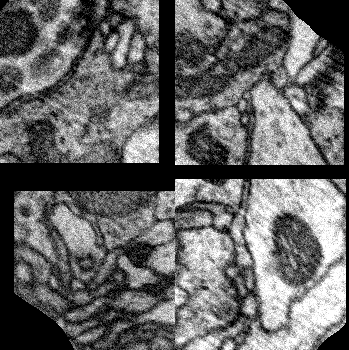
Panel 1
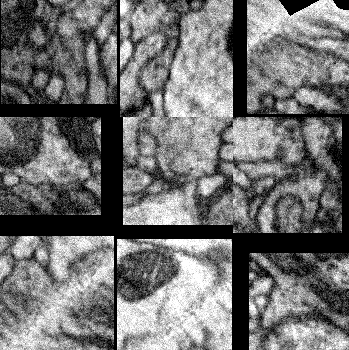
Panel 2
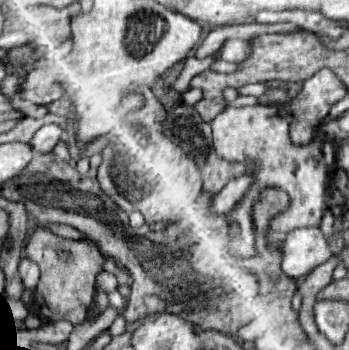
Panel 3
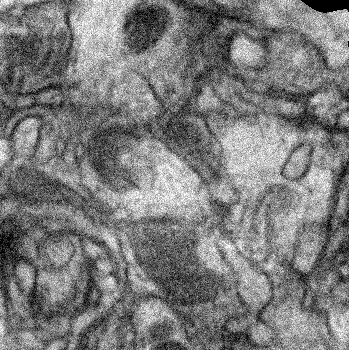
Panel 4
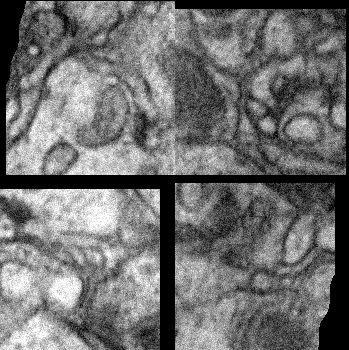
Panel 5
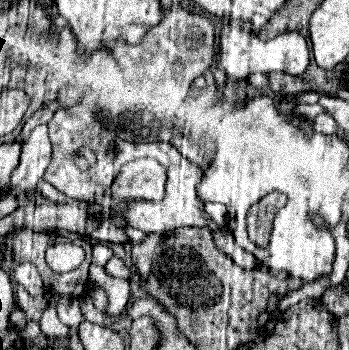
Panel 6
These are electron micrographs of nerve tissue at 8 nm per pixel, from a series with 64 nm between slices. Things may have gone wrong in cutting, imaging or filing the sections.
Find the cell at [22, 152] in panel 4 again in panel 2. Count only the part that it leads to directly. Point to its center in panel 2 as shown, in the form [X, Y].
[25, 247]

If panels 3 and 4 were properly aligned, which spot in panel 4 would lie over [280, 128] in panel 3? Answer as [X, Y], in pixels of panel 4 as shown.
[291, 139]

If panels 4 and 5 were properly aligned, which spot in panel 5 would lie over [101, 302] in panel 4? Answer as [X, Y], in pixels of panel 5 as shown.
[272, 77]

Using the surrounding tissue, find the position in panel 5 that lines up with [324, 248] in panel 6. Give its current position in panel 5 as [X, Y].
[56, 81]

